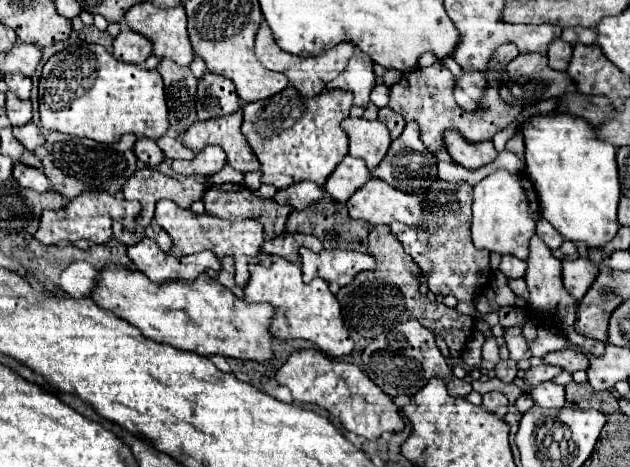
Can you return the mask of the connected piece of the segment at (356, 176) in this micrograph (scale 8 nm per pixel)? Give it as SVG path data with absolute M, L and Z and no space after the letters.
M344 156L344 160L338 164L338 168L326 180L324 188L334 200L346 202L370 178L372 178L372 174L366 168L364 160L358 160L358 158L352 158L352 156Z

